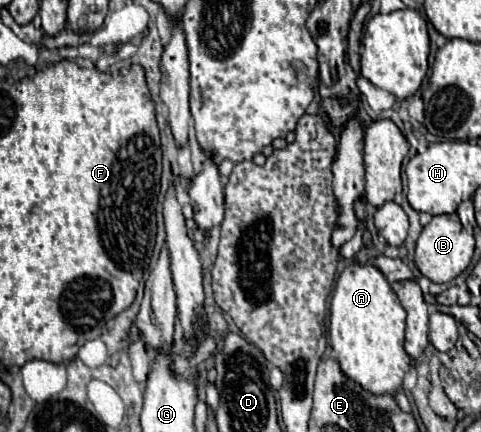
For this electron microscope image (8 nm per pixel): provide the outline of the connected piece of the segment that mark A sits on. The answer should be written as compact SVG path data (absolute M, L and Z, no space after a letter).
M351 262L339 274L339 278L335 282L333 296L331 296L331 306L329 306L331 348L337 352L337 360L341 364L341 370L373 394L395 394L397 390L401 390L403 376L411 370L411 360L403 348L405 316L407 314L405 314L397 294L393 292L391 284L387 282L387 278L383 276L383 272L377 266Z

